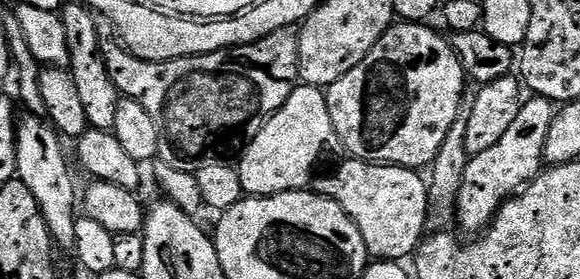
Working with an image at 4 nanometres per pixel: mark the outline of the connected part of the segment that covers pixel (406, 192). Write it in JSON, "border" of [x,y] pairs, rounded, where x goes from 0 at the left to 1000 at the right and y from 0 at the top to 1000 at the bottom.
{"border":[[[598,570],[571,634],[545,638],[540,656],[543,695],[560,703],[588,735],[602,760],[609,806],[629,864],[633,910],[647,935],[702,935],[721,900],[733,853],[738,685],[734,645],[714,602],[678,595],[674,588],[636,584],[617,570]]]}

